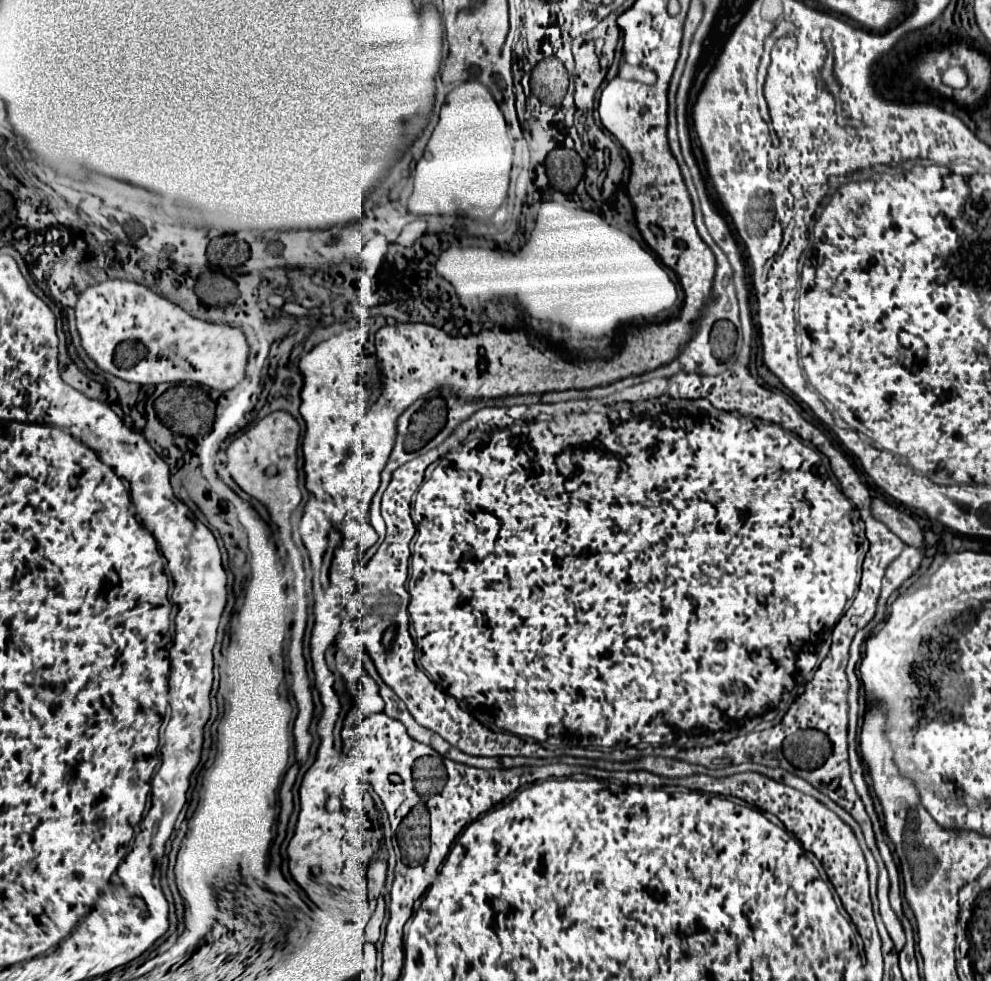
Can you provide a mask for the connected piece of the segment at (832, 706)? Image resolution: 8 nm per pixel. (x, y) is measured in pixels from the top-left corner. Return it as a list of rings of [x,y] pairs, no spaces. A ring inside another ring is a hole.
[[[741,352],[741,354],[739,354],[739,358],[737,358],[737,360],[735,360],[735,364],[733,364],[733,366],[731,366],[731,368],[729,368],[729,370],[727,370],[727,372],[725,372],[725,374],[719,374],[719,376],[709,376],[709,378],[707,378],[707,388],[705,388],[705,390],[703,390],[703,396],[707,396],[707,398],[709,398],[709,400],[705,400],[705,398],[699,398],[699,400],[671,400],[671,398],[669,398],[669,396],[661,396],[661,394],[655,394],[655,392],[649,392],[649,382],[647,382],[647,384],[639,384],[639,386],[633,386],[633,388],[629,388],[629,402],[621,402],[621,392],[617,392],[617,394],[613,394],[613,396],[607,396],[607,398],[605,398],[605,406],[603,406],[603,408],[605,408],[605,412],[603,412],[603,410],[601,410],[601,406],[599,406],[599,402],[597,402],[597,400],[595,400],[595,406],[591,406],[591,404],[589,404],[589,410],[549,410],[549,406],[545,406],[545,410],[509,410],[509,408],[483,408],[483,410],[479,410],[479,412],[477,412],[477,414],[473,414],[473,416],[471,416],[471,418],[469,418],[469,420],[465,420],[465,422],[463,422],[463,424],[461,424],[461,426],[457,426],[457,430],[455,430],[455,432],[453,432],[453,434],[451,434],[451,436],[449,436],[449,438],[447,438],[447,440],[445,440],[445,442],[443,442],[443,444],[441,444],[441,446],[437,446],[437,448],[435,448],[435,450],[433,450],[433,452],[429,452],[429,454],[423,454],[423,456],[419,456],[419,457],[418,457],[418,458],[415,458],[415,459],[413,459],[413,462],[409,462],[409,464],[403,464],[403,466],[399,466],[399,468],[397,468],[397,470],[395,470],[395,472],[393,472],[393,480],[391,480],[391,484],[389,484],[389,486],[387,486],[387,490],[385,490],[385,494],[383,494],[383,502],[381,502],[381,516],[383,516],[383,520],[385,520],[385,524],[387,524],[387,526],[389,526],[389,528],[391,528],[391,530],[387,530],[387,536],[385,536],[385,542],[383,542],[383,544],[381,544],[381,546],[379,546],[379,550],[377,550],[377,554],[375,554],[375,556],[373,556],[373,558],[371,558],[371,560],[369,560],[369,562],[367,562],[367,564],[366,564],[366,565],[364,565],[364,566],[363,566],[363,565],[362,565],[362,566],[355,566],[355,568],[353,568],[353,580],[355,580],[355,582],[357,582],[357,586],[359,586],[359,588],[357,588],[357,592],[359,592],[359,594],[361,594],[361,602],[359,602],[359,598],[357,598],[357,602],[349,602],[349,604],[347,604],[347,606],[345,606],[345,610],[343,610],[343,612],[341,612],[341,622],[343,622],[343,621],[357,621],[357,628],[359,628],[359,632],[361,632],[361,636],[363,636],[363,644],[365,644],[365,648],[367,648],[367,652],[369,652],[369,656],[371,656],[371,660],[373,660],[373,664],[375,664],[375,668],[377,668],[377,672],[379,672],[379,676],[381,676],[381,678],[383,678],[383,680],[385,680],[385,682],[387,682],[387,684],[389,684],[389,686],[391,686],[391,688],[393,688],[393,692],[395,692],[395,694],[397,694],[397,696],[399,696],[399,698],[401,698],[401,700],[403,700],[403,702],[405,702],[405,706],[407,706],[407,710],[409,710],[409,712],[411,712],[411,716],[413,716],[413,718],[415,718],[415,720],[417,720],[417,722],[419,722],[419,724],[421,724],[421,726],[425,726],[425,728],[429,728],[429,730],[433,730],[433,732],[437,732],[437,734],[439,734],[439,736],[443,736],[443,738],[445,738],[445,740],[447,740],[447,742],[449,742],[449,744],[453,744],[453,746],[457,746],[457,748],[459,748],[459,750],[461,750],[461,752],[467,752],[467,754],[473,754],[473,756],[551,756],[551,754],[553,754],[553,750],[551,750],[551,746],[555,746],[555,750],[557,750],[557,748],[559,748],[559,754],[571,754],[571,756],[587,756],[587,758],[605,758],[605,760],[623,760],[623,762],[625,762],[625,760],[633,760],[633,758],[639,758],[639,756],[643,756],[643,754],[645,754],[645,756],[649,756],[649,754],[655,754],[655,756],[667,756],[667,758],[677,758],[677,760],[685,760],[685,762],[689,762],[689,763],[690,763],[690,764],[697,764],[697,765],[702,765],[702,766],[705,766],[705,767],[707,767],[707,768],[709,768],[709,769],[719,769],[719,768],[722,768],[722,765],[723,765],[723,764],[725,764],[725,765],[726,765],[726,764],[727,764],[727,762],[724,762],[724,763],[723,763],[723,762],[722,762],[722,759],[723,759],[723,758],[724,758],[724,756],[725,756],[725,759],[727,759],[727,757],[729,757],[729,758],[730,758],[730,759],[731,759],[731,761],[732,761],[732,764],[737,764],[737,765],[738,765],[738,764],[741,764],[741,763],[743,763],[743,762],[746,762],[746,761],[753,761],[753,762],[755,762],[755,760],[749,760],[749,752],[747,752],[747,750],[761,750],[761,744],[763,744],[763,746],[765,746],[765,742],[769,742],[769,740],[771,740],[771,744],[773,744],[773,748],[777,748],[777,750],[781,750],[781,746],[782,746],[782,742],[783,742],[783,741],[784,741],[784,739],[785,739],[785,738],[786,738],[786,736],[790,736],[790,735],[793,735],[793,734],[794,734],[794,733],[796,733],[796,732],[797,732],[797,730],[805,730],[805,729],[809,729],[809,728],[811,728],[811,729],[815,729],[815,730],[820,730],[820,731],[821,731],[821,732],[823,732],[823,734],[825,734],[825,736],[827,736],[827,738],[829,738],[829,742],[831,742],[831,746],[832,746],[832,751],[833,751],[833,753],[832,753],[832,755],[831,755],[831,756],[830,756],[830,758],[829,758],[829,759],[828,759],[828,760],[829,760],[829,778],[813,778],[813,774],[809,774],[809,780],[807,780],[807,782],[809,782],[809,784],[811,784],[811,786],[815,786],[815,788],[817,788],[817,790],[819,790],[819,792],[823,792],[823,794],[825,794],[825,796],[829,796],[829,798],[831,798],[831,800],[833,800],[833,802],[835,802],[835,804],[839,804],[839,806],[841,806],[841,808],[843,808],[843,810],[847,810],[847,812],[849,812],[849,814],[851,814],[851,816],[853,816],[853,818],[855,818],[855,822],[859,822],[859,826],[861,826],[861,830],[863,830],[863,836],[865,836],[865,840],[867,840],[867,846],[869,846],[869,850],[871,850],[871,852],[873,852],[873,856],[875,856],[875,860],[877,860],[877,866],[879,866],[879,910],[881,910],[881,918],[883,918],[883,922],[884,922],[884,924],[885,924],[885,926],[887,926],[887,932],[889,932],[889,936],[891,936],[891,940],[893,940],[893,942],[895,942],[895,948],[897,948],[897,950],[901,950],[901,948],[903,948],[903,944],[905,944],[905,934],[903,934],[903,928],[901,928],[901,922],[899,922],[899,920],[897,920],[897,916],[895,916],[895,912],[893,912],[893,910],[891,910],[891,906],[890,906],[890,902],[889,902],[889,900],[887,900],[887,892],[889,892],[889,888],[890,888],[890,881],[889,881],[889,876],[887,876],[887,868],[885,868],[885,864],[883,864],[883,860],[881,860],[881,856],[879,856],[879,850],[877,850],[877,846],[875,846],[875,836],[873,836],[873,828],[871,828],[871,820],[869,820],[869,816],[867,816],[867,812],[865,812],[865,808],[863,808],[863,802],[861,802],[861,798],[859,798],[859,794],[857,794],[857,792],[855,792],[855,786],[853,786],[853,782],[851,782],[851,770],[850,770],[850,765],[849,765],[849,757],[848,757],[848,741],[847,741],[847,730],[845,730],[845,726],[847,726],[847,698],[845,698],[845,690],[847,690],[847,686],[849,686],[849,683],[848,683],[848,680],[847,680],[847,676],[846,676],[846,672],[845,672],[845,670],[846,670],[846,666],[847,666],[847,663],[848,663],[848,659],[849,659],[849,644],[851,644],[851,640],[853,640],[853,634],[855,634],[855,632],[857,632],[857,630],[859,630],[859,628],[863,628],[863,626],[865,626],[865,624],[867,624],[867,622],[869,622],[869,620],[871,620],[871,618],[873,618],[873,614],[875,614],[875,602],[877,602],[877,598],[879,598],[879,592],[881,592],[881,578],[883,578],[883,574],[885,574],[885,566],[887,566],[887,564],[889,564],[889,562],[891,562],[891,560],[893,560],[893,558],[897,558],[897,554],[901,554],[901,546],[903,546],[903,542],[901,542],[901,538],[897,538],[897,536],[895,536],[895,534],[893,534],[893,532],[891,532],[891,530],[889,530],[889,528],[887,528],[887,526],[885,526],[885,524],[883,524],[883,522],[879,522],[879,520],[875,520],[875,518],[873,518],[873,516],[871,516],[871,510],[869,510],[869,490],[867,490],[867,488],[865,488],[865,486],[863,486],[863,482],[861,482],[861,480],[859,480],[859,476],[857,476],[857,472],[855,472],[855,470],[853,470],[853,468],[851,468],[851,464],[849,464],[849,462],[847,462],[847,460],[845,460],[845,456],[843,456],[843,454],[841,454],[841,452],[839,452],[839,450],[837,450],[837,448],[833,448],[833,444],[831,444],[831,442],[829,442],[829,440],[827,440],[827,436],[825,436],[825,434],[823,434],[823,432],[821,432],[821,430],[819,430],[819,428],[815,428],[815,426],[813,426],[813,424],[809,424],[809,422],[807,422],[807,420],[805,420],[805,418],[801,418],[801,414],[799,414],[799,412],[797,412],[797,410],[795,410],[795,408],[793,408],[793,406],[791,406],[791,404],[789,404],[789,402],[787,402],[787,400],[785,400],[785,398],[783,398],[783,396],[779,396],[779,394],[775,394],[775,392],[771,392],[771,390],[767,390],[767,388],[763,388],[763,386],[759,386],[759,384],[757,384],[757,380],[755,380],[755,378],[753,378],[753,376],[751,376],[751,372],[749,372],[749,366],[747,366],[747,362],[749,362],[749,354],[747,354],[747,356],[745,356],[745,354],[743,354],[743,352]],[[785,428],[789,428],[789,430],[793,430],[793,432],[797,432],[797,434],[799,434],[799,436],[801,436],[801,438],[805,438],[805,440],[809,440],[809,442],[811,442],[811,444],[813,444],[813,446],[815,446],[815,444],[819,444],[819,442],[817,442],[817,440],[821,440],[821,444],[823,444],[823,446],[827,446],[827,444],[829,444],[829,448],[833,448],[833,450],[835,450],[835,452],[825,452],[825,456],[827,456],[827,458],[829,458],[829,462],[831,462],[831,470],[833,470],[833,474],[835,474],[835,476],[837,476],[837,480],[839,480],[839,484],[841,484],[841,488],[839,488],[839,486],[837,486],[837,484],[835,484],[835,480],[833,480],[833,476],[831,476],[831,472],[829,472],[829,466],[827,466],[827,462],[825,462],[825,478],[821,478],[821,452],[819,452],[819,450],[815,450],[815,448],[813,448],[813,446],[805,446],[805,444],[803,444],[803,442],[801,442],[801,440],[799,440],[799,438],[797,438],[797,434],[793,434],[793,432],[789,432],[789,430],[785,430]],[[605,434],[607,434],[607,436],[609,436],[609,438],[607,438],[607,440],[609,440],[609,446],[605,446],[605,450],[601,450],[601,440],[605,440]],[[416,492],[417,492],[417,500],[415,500],[415,502],[417,502],[417,512],[419,512],[419,518],[421,518],[421,520],[419,520],[419,529],[418,529],[418,539],[417,539],[417,541],[416,541],[416,543],[415,543],[415,545],[414,545],[414,547],[413,547],[413,554],[411,554],[411,551],[410,551],[410,542],[411,542],[411,540],[412,540],[412,538],[413,538],[413,534],[415,534],[415,526],[413,526],[413,520],[411,520],[411,496],[414,496],[414,494],[415,494],[415,493],[416,493]],[[857,510],[859,510],[859,514],[861,514],[861,520],[863,520],[863,522],[865,522],[865,526],[867,526],[867,530],[865,530],[865,534],[867,534],[867,538],[865,538],[865,534],[859,534],[859,524],[861,524],[861,522],[857,522]],[[855,590],[857,590],[857,596],[855,596],[855,600],[853,600],[853,604],[851,604],[851,608],[849,608],[849,610],[847,610],[847,612],[845,612],[845,608],[847,608],[847,602],[849,602],[849,600],[851,600],[851,598],[853,598],[853,594],[855,594]],[[409,622],[411,622],[411,623],[412,623],[412,625],[413,625],[413,630],[415,630],[415,634],[416,634],[416,639],[415,639],[415,641],[416,641],[416,644],[417,644],[417,652],[415,652],[415,649],[416,649],[416,645],[415,645],[415,644],[413,644],[413,639],[412,639],[412,637],[411,637],[411,635],[410,635],[410,633],[409,633]],[[823,648],[827,648],[827,650],[829,650],[829,654],[827,654],[827,656],[825,656],[825,662],[821,662],[821,664],[820,664],[820,666],[819,666],[819,667],[818,667],[818,668],[817,668],[817,670],[816,670],[816,671],[815,671],[815,673],[814,673],[814,676],[813,676],[813,678],[812,678],[812,679],[811,679],[811,680],[810,680],[810,681],[809,681],[809,682],[807,682],[807,678],[809,678],[809,676],[811,676],[811,672],[813,672],[813,668],[815,668],[815,666],[817,666],[817,662],[819,662],[819,658],[821,658],[821,656],[823,656],[823,654],[821,654],[821,650],[823,650]],[[415,654],[419,654],[419,664],[421,664],[421,668],[423,668],[423,670],[425,670],[425,672],[423,672],[423,670],[419,670],[419,668],[417,668],[417,666],[415,666],[415,660],[413,660],[413,656],[415,656]],[[777,714],[785,714],[785,716],[783,716],[783,718],[781,718],[781,722],[779,722],[779,724],[777,724],[777,725],[774,725],[774,726],[772,726],[772,727],[771,727],[771,728],[767,728],[767,729],[765,729],[765,730],[762,730],[762,731],[759,731],[759,732],[754,732],[754,731],[753,731],[753,732],[751,732],[751,730],[753,730],[753,726],[755,726],[755,724],[757,724],[757,722],[761,722],[761,720],[769,720],[769,722],[771,722],[771,724],[775,724],[775,722],[777,722]],[[517,736],[527,736],[527,738],[533,738],[533,740],[537,740],[537,742],[525,742],[525,738],[521,738],[521,742],[517,742]],[[725,738],[729,738],[729,740],[731,740],[731,741],[729,741],[729,742],[728,742],[728,743],[723,743],[723,742],[721,742],[721,740],[725,740]]]

